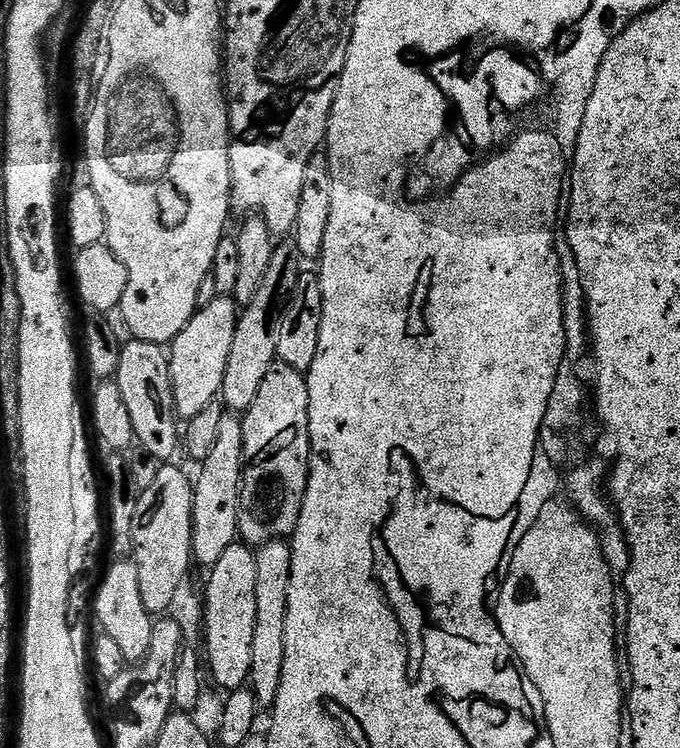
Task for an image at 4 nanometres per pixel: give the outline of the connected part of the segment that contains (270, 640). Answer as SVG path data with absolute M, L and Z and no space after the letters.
M275 540L269 544L261 544L256 552L256 560L257 620L254 626L248 684L256 696L257 705L261 709L268 710L278 698L278 686L282 686L282 662L286 658L286 610L290 594L291 543Z

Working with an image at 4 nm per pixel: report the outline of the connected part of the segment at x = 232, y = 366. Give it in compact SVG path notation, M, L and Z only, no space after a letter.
M277 243L274 258L270 258L270 270L266 270L266 279L262 281L262 286L258 286L258 294L254 294L252 301L243 305L242 311L239 313L234 330L234 342L230 346L230 359L226 361L226 378L220 387L220 396L222 401L224 400L225 406L228 407L225 409L231 410L233 413L243 414L250 406L254 406L254 398L258 398L258 390L261 388L263 380L266 379L266 374L277 363L278 334L282 330L284 310L288 306L288 297L296 289L296 283L300 281L302 275L299 263L301 264L301 261L298 259L295 243Z

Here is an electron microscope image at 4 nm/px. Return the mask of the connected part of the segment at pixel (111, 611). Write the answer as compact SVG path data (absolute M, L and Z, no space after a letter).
M116 562L108 568L100 589L96 592L96 620L108 635L107 643L122 654L125 662L139 662L150 650L150 634L154 623L153 613L142 606L142 590L138 586L138 570L135 563Z

